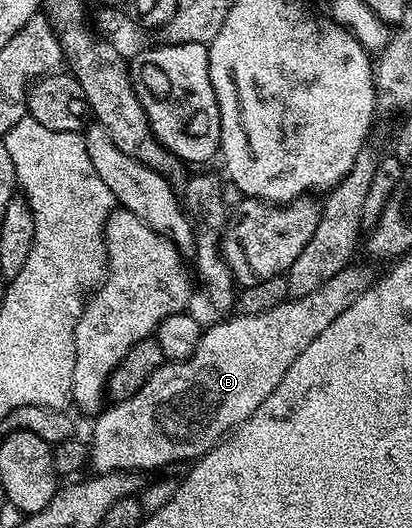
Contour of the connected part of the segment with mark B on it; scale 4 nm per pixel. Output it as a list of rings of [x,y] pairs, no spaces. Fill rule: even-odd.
[[[351,264],[336,272],[332,280],[324,280],[316,292],[308,292],[308,296],[288,297],[278,307],[259,315],[239,313],[238,318],[230,318],[227,322],[218,322],[215,326],[207,325],[202,332],[200,344],[196,344],[196,352],[187,362],[166,362],[148,376],[148,380],[128,400],[107,405],[93,419],[94,435],[88,438],[88,466],[94,474],[110,474],[114,470],[158,470],[169,462],[186,462],[197,460],[213,450],[242,422],[247,422],[272,396],[272,388],[284,380],[284,372],[292,368],[292,360],[340,316],[340,312],[348,312],[348,308],[356,299],[376,281],[366,266]]]

